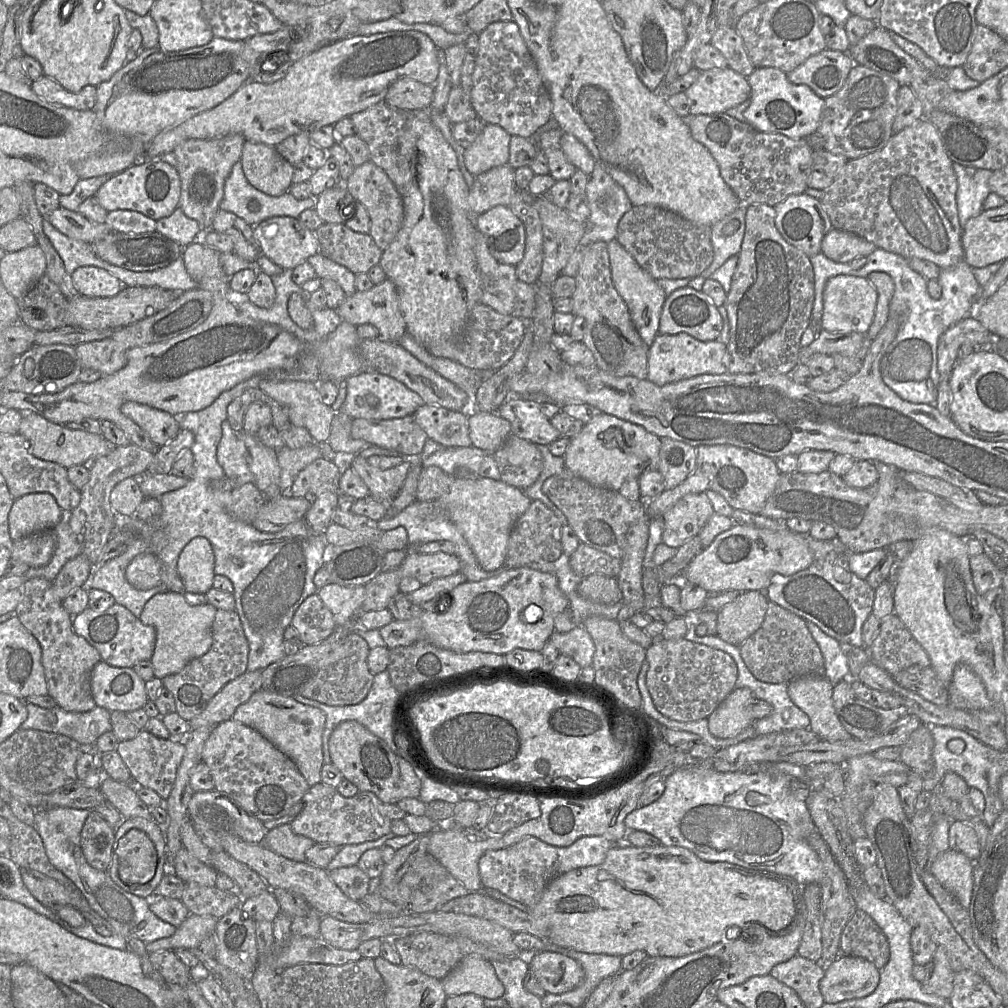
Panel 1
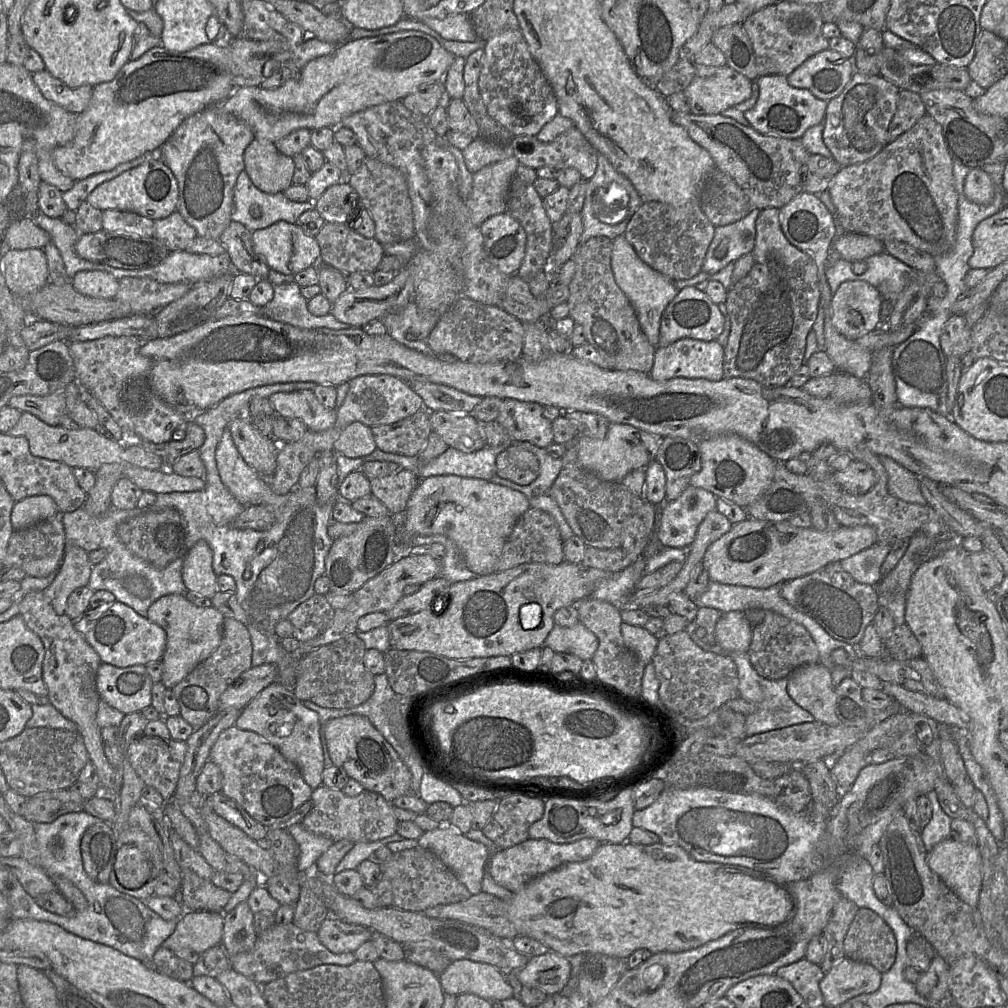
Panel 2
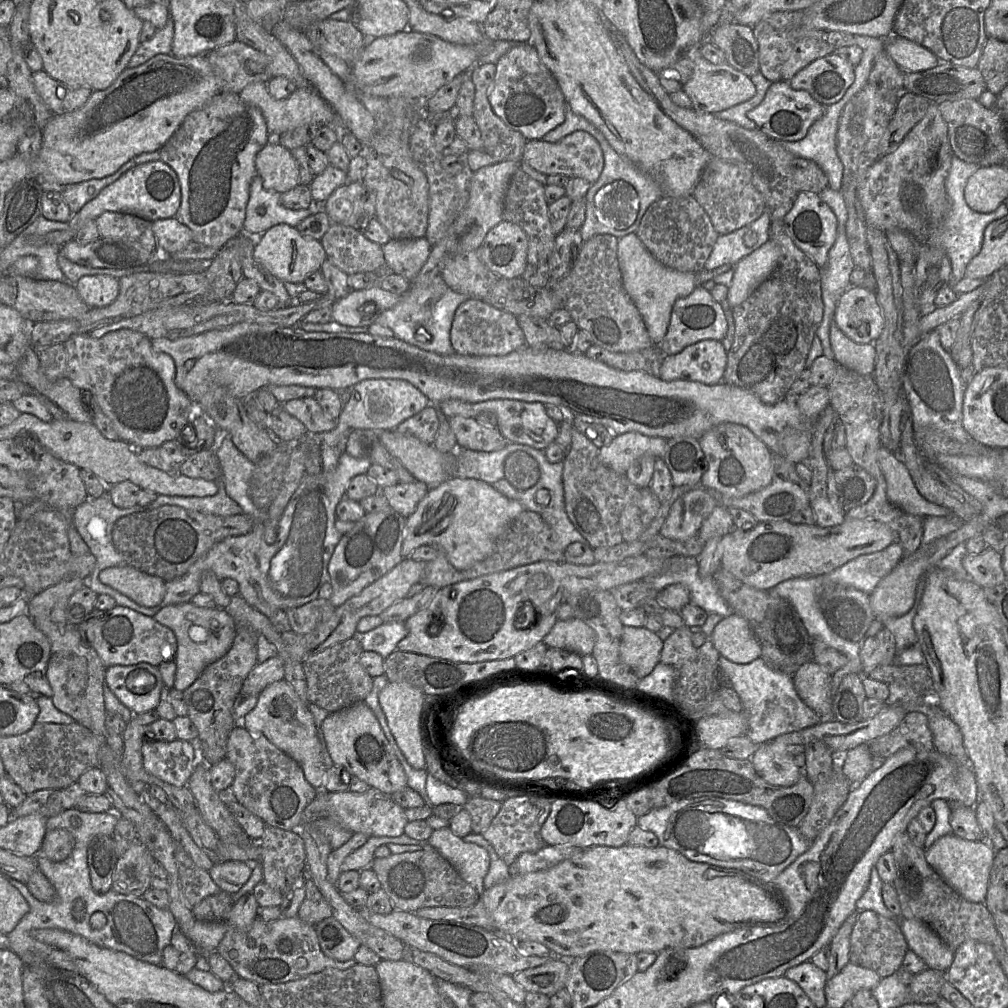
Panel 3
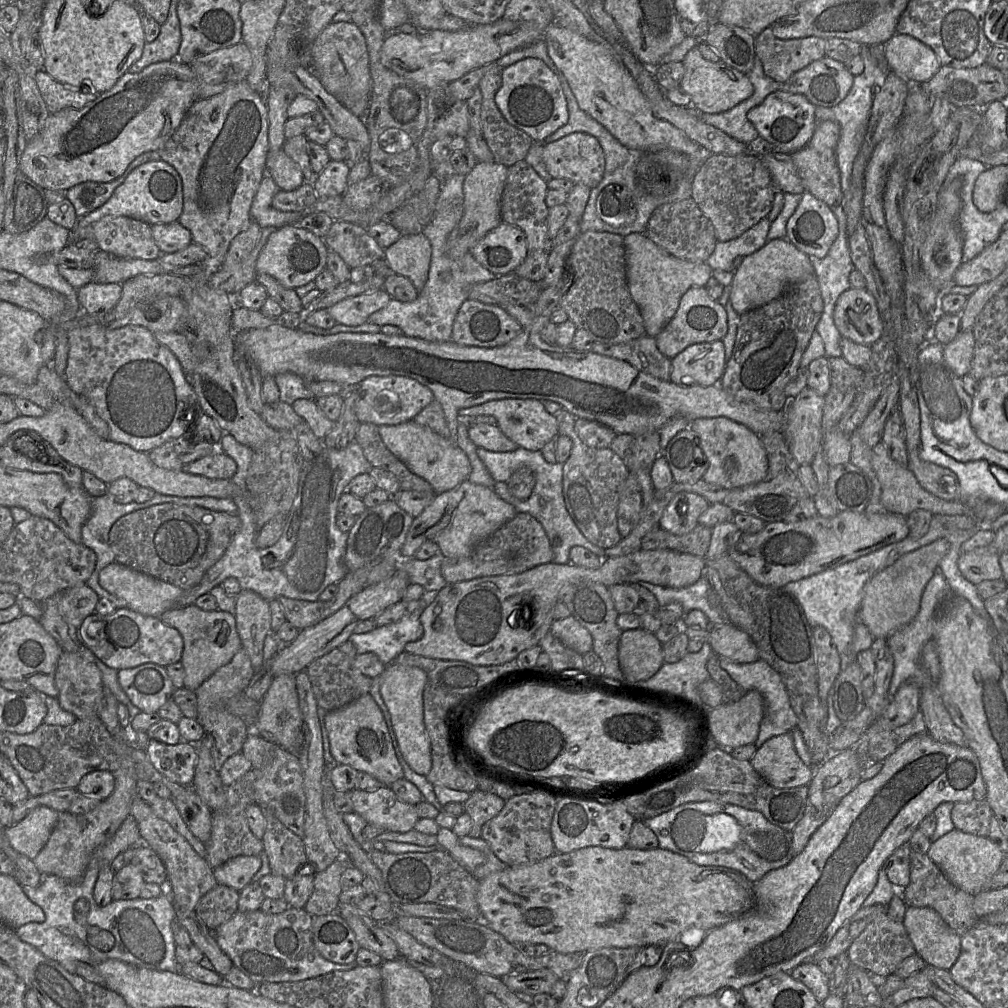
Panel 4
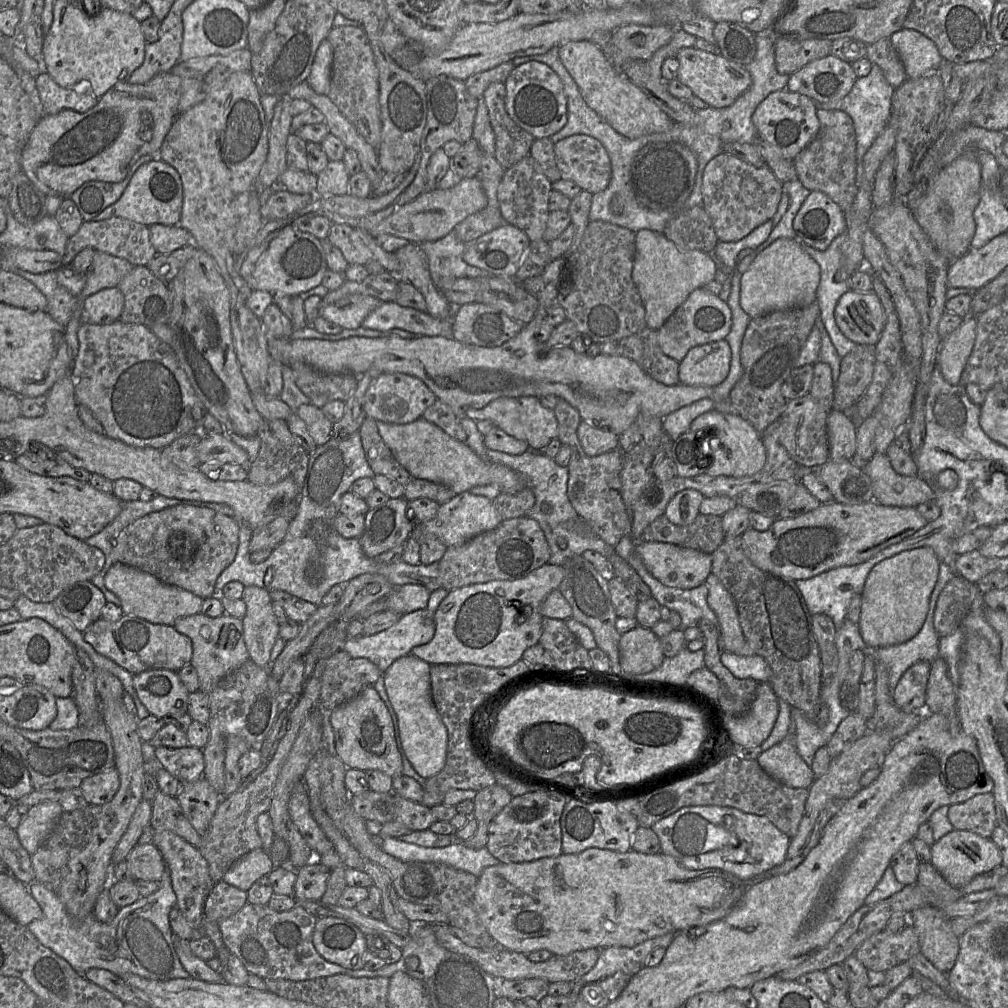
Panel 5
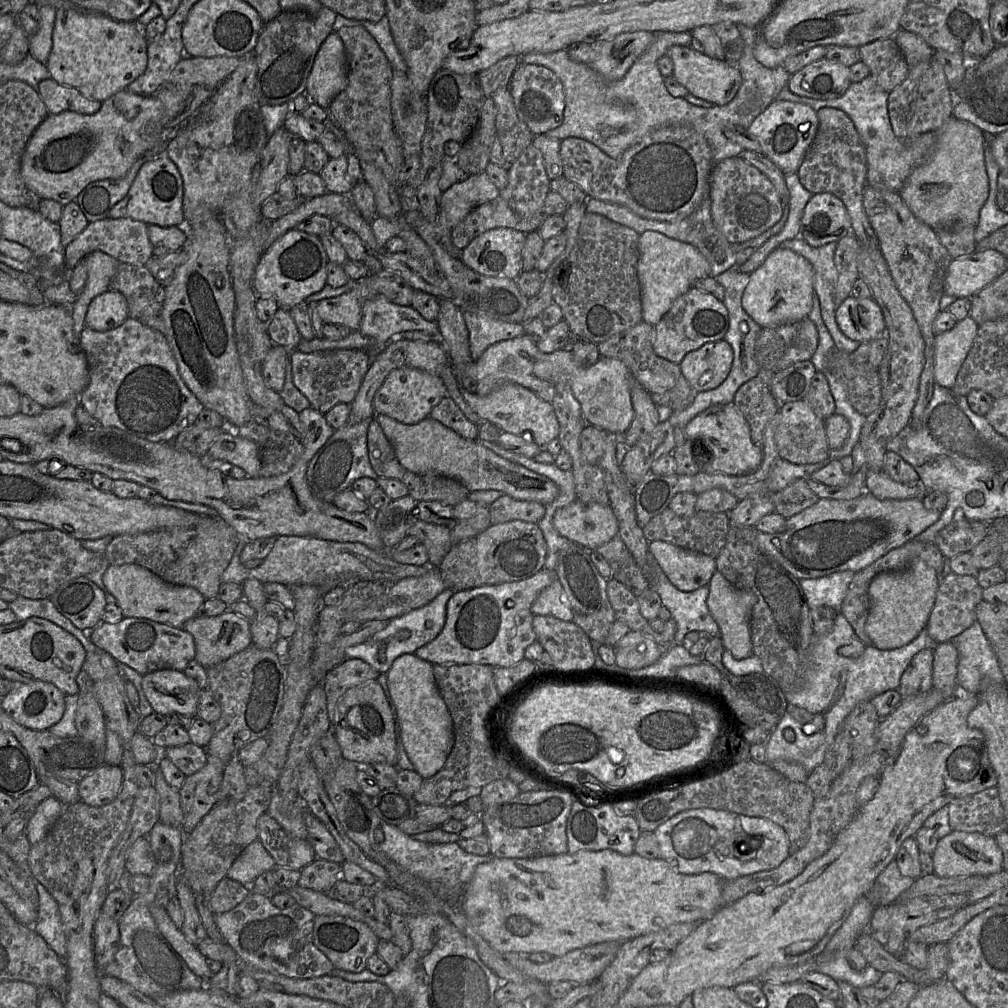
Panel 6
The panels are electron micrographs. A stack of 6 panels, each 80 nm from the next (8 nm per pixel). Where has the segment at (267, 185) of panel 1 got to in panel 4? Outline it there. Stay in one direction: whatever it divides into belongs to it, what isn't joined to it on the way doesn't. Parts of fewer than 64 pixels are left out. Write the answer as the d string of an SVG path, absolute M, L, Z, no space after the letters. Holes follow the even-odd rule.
M268 145L268 155L266 160L266 174L269 175L276 185L282 191L293 191L300 187L304 182L304 178L301 170L296 165L294 161L292 161L281 149L277 152L270 152Z

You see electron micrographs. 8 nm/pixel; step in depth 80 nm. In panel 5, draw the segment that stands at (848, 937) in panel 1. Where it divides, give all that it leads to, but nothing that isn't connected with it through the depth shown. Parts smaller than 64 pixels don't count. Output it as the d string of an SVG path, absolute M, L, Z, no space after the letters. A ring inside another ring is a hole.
M907 925L900 932L884 929L873 934L855 950L854 955L867 970L886 972L919 952L918 935L913 926Z

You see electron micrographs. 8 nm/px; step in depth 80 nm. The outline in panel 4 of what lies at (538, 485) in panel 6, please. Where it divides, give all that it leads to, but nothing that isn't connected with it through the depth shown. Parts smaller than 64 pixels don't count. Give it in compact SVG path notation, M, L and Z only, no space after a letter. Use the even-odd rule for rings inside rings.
M412 420L394 426L378 426L378 432L386 448L410 472L426 480L431 485L434 493L446 492L468 480L471 473L469 459L465 452L449 438L445 438Z

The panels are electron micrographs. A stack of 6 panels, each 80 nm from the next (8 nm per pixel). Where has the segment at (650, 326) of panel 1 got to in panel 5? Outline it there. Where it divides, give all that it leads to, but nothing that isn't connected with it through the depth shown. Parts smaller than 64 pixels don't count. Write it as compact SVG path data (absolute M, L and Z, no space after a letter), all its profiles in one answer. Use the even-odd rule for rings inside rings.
M647 229L635 233L635 246L632 279L645 309L646 325L658 331L692 291L714 280L716 261L710 253L680 250L663 234Z

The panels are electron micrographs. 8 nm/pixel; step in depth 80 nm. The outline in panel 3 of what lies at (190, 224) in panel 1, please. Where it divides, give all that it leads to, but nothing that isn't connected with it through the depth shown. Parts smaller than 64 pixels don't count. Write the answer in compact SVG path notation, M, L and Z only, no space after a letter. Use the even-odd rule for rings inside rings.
M176 217L152 222L152 230L159 250L164 255L171 255L183 249L193 240L192 231Z

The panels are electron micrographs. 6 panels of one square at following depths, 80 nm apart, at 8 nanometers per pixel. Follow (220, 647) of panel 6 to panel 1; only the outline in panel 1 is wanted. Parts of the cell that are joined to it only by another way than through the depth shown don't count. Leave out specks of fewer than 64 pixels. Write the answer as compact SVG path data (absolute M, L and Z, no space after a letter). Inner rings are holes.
M163 592L155 594L145 604L140 621L156 630L156 642L150 661L154 676L159 679L178 673L191 660L203 656L211 648L212 624L217 609L211 604L191 605L182 593Z

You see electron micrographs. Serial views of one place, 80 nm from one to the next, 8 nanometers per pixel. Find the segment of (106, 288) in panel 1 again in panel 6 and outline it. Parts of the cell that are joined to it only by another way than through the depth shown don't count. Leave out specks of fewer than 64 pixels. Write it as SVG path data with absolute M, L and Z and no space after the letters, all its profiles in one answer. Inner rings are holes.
M109 289L89 304L85 325L104 332L119 327L128 317L128 305L123 294Z

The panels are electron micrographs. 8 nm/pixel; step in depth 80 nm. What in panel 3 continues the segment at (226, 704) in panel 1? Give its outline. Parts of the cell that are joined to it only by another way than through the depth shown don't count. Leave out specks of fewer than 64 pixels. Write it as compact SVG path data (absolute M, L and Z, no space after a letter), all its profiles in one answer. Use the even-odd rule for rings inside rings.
M275 656L257 663L242 684L240 695L257 695L269 684L284 679L284 660Z

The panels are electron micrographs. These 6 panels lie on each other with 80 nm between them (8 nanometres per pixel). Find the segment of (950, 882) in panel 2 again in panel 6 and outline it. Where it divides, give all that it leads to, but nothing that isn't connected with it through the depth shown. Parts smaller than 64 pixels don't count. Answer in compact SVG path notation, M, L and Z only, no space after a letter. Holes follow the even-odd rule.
M951 831L938 840L932 858L934 873L941 878L990 876L1003 869L1003 854L995 838L977 832Z

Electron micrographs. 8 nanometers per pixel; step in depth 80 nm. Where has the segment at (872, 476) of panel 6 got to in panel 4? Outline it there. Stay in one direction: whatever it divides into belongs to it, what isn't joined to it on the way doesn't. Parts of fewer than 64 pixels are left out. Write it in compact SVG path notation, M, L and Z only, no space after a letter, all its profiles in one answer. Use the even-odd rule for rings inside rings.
M882 441L872 449L871 463L881 485L881 503L887 512L905 517L918 509L949 516L969 513L969 505L966 503L944 501L922 488L908 467L903 467L891 459Z

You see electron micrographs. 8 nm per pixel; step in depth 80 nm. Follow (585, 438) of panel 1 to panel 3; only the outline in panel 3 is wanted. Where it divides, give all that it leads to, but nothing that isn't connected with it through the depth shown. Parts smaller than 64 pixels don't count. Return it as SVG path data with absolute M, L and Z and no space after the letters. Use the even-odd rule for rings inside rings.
M638 432L616 435L610 444L599 448L599 460L617 473L625 474L630 466L644 455L662 458L666 439L649 437Z

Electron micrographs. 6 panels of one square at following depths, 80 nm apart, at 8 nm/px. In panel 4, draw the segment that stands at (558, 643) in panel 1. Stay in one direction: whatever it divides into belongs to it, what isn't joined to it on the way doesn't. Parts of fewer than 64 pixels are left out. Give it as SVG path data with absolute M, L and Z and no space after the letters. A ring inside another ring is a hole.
M572 615L555 620L550 633L565 646L584 655L593 650L593 639L590 632L583 627Z

